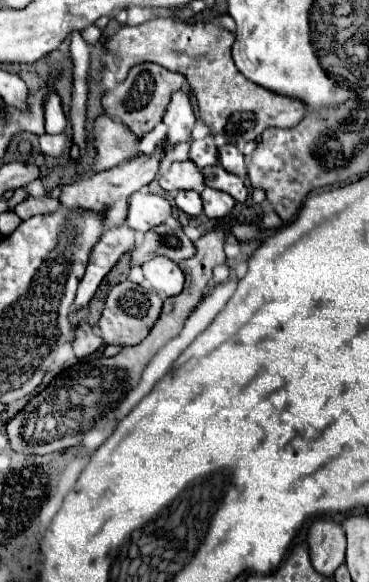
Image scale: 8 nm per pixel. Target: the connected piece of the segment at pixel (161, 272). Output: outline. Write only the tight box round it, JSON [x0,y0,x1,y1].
[143,258,183,298]

